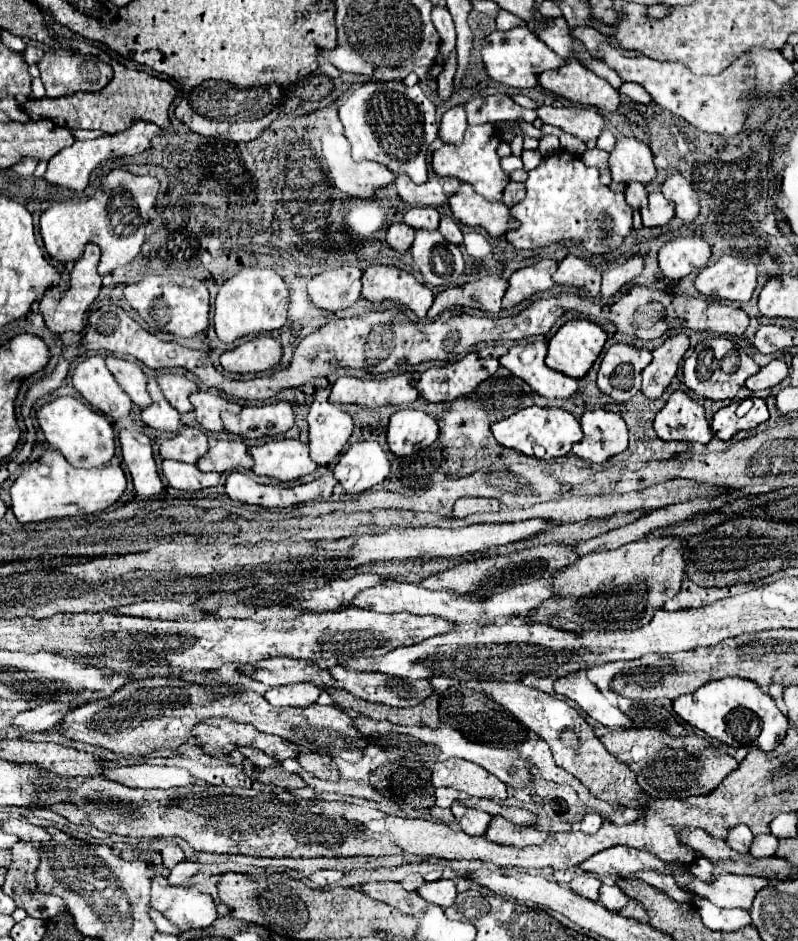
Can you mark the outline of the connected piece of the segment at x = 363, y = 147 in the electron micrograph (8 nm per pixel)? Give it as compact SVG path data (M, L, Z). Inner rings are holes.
M402 80L364 82L340 102L338 112L344 124L346 138L352 146L354 160L374 160L374 162L386 164L396 174L408 174L416 184L426 182L426 176L428 176L426 154L428 154L430 144L438 136L438 126L436 126L436 104L424 94L420 84L406 86Z

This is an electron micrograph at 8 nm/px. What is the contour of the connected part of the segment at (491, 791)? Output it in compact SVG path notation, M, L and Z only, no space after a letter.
M448 760L440 762L432 770L432 784L434 786L448 786L468 796L478 798L506 798L506 784L500 782L496 776L488 774L478 764L470 764L464 760Z

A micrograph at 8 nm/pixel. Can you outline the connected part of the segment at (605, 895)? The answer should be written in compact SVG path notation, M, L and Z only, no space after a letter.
M602 884L600 886L600 900L598 900L606 910L610 912L618 912L622 906L626 906L628 896L618 888L618 886L610 886L610 884Z

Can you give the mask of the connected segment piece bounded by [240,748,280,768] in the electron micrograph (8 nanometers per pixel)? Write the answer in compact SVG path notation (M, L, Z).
M240 748L240 752L242 752L250 762L254 762L254 764L260 766L260 768L268 768L268 766L278 766L278 764L280 764L280 762L272 760L270 756L266 756L262 750L256 750L256 748Z

